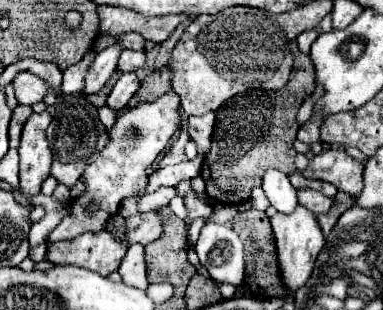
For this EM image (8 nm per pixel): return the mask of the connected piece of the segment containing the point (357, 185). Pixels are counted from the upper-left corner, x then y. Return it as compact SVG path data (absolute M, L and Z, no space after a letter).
M326 150L314 156L302 174L304 178L330 182L338 190L358 196L362 192L362 170L364 166L350 158L344 150Z

